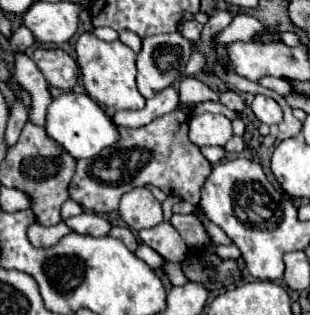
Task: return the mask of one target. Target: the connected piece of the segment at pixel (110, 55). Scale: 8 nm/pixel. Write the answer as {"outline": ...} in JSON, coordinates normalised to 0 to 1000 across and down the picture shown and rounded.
{"outline":[[[300,105],[255,111],[248,137],[248,206],[261,219],[268,270],[300,321],[313,321],[332,352],[365,371],[384,346],[461,346],[468,308],[442,289],[435,270],[435,181],[442,168],[423,162],[410,143],[377,130],[326,130]]]}

